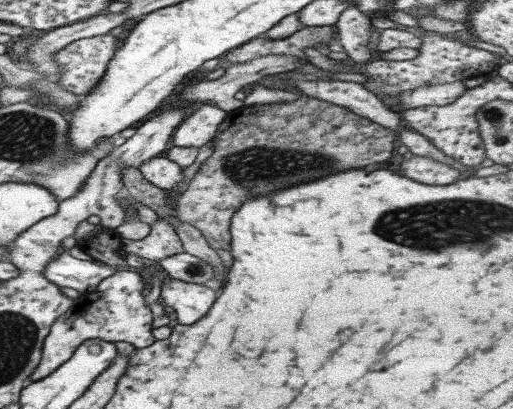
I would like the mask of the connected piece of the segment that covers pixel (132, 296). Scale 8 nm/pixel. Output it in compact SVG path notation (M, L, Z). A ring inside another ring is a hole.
M120 271L101 280L93 292L80 295L73 301L71 309L59 315L51 324L49 334L42 343L40 360L26 382L47 377L71 357L76 347L91 338L106 342L126 341L134 349L149 347L156 339L152 336L151 311L145 304L141 291L143 283L137 273Z

